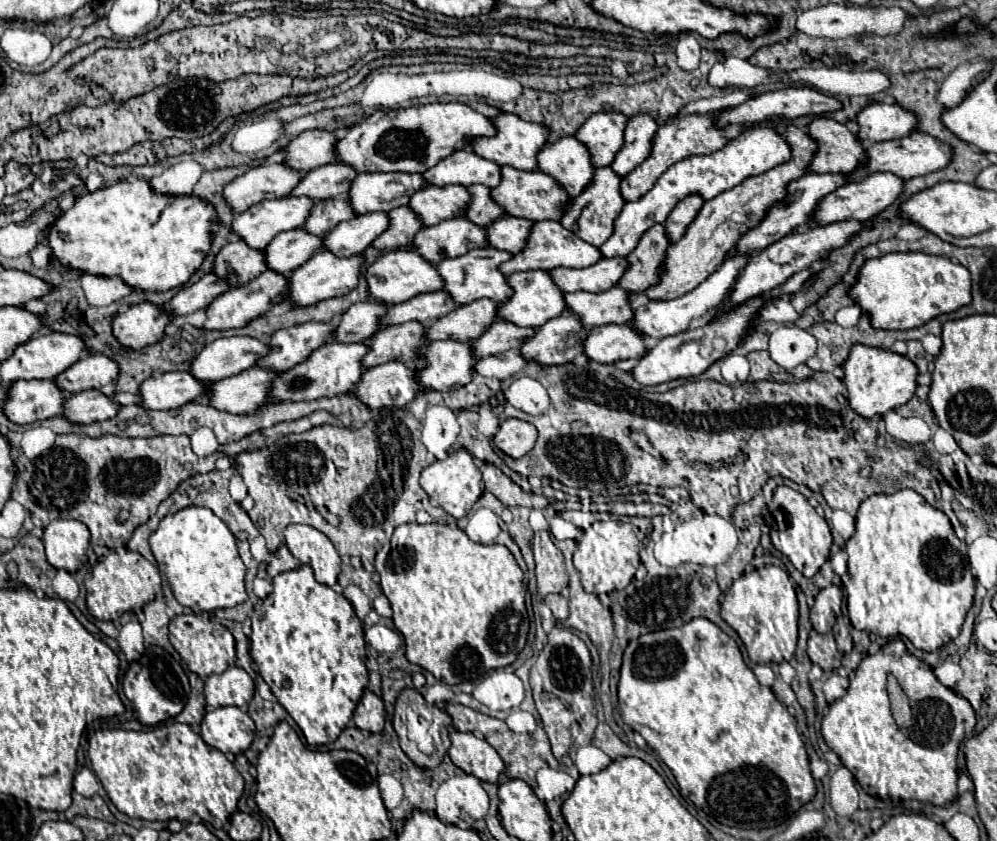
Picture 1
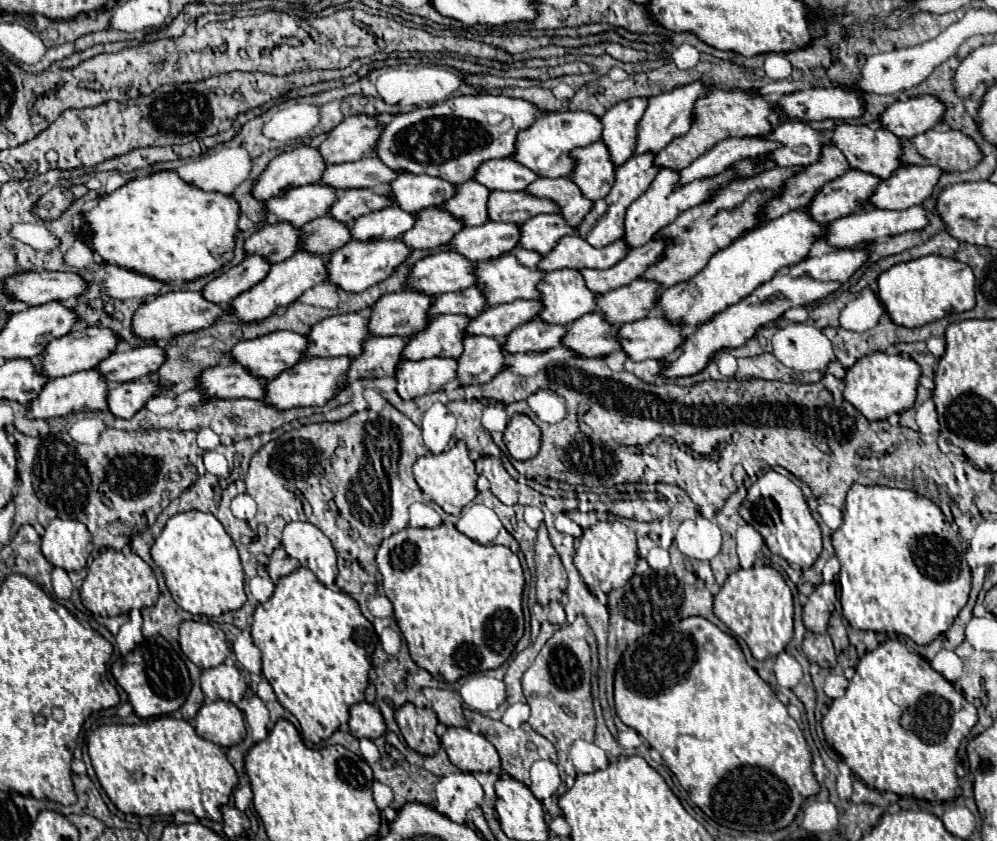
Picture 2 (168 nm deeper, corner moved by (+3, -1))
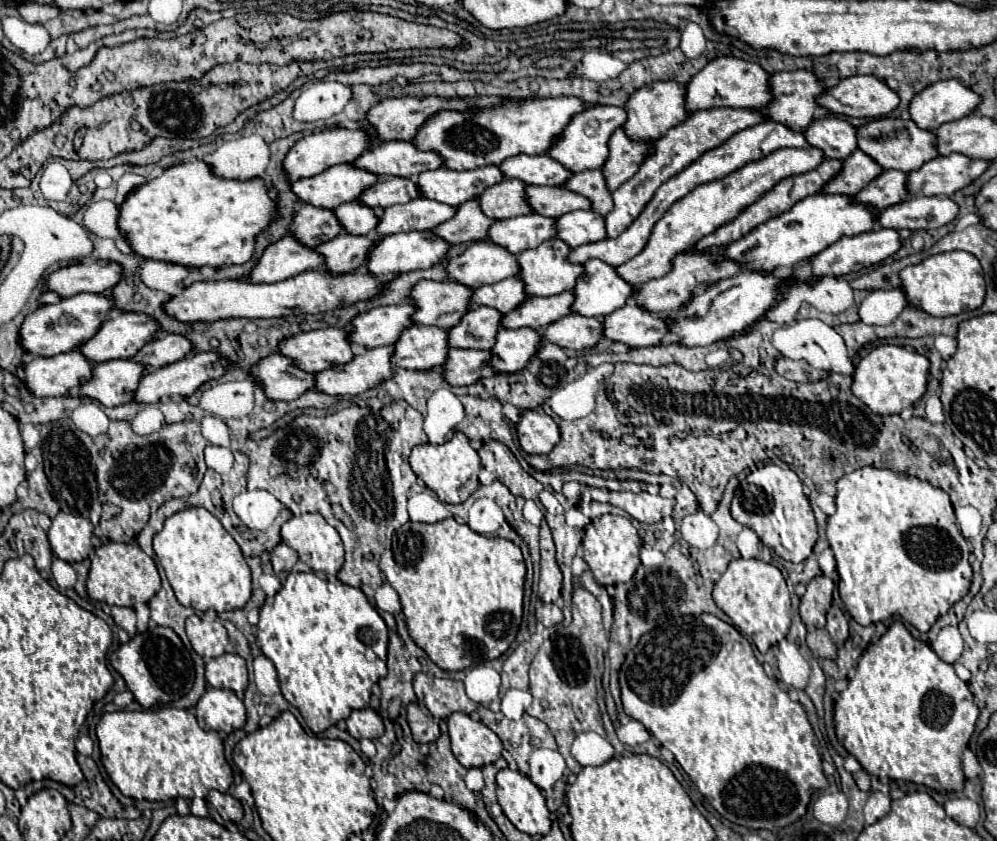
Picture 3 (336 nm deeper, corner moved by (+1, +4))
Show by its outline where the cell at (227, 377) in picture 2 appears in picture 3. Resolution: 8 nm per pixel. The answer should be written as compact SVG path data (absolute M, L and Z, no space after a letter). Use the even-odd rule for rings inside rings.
M269 355L251 367L251 377L259 383L273 401L293 401L305 391L313 389L313 373L295 367L283 355Z

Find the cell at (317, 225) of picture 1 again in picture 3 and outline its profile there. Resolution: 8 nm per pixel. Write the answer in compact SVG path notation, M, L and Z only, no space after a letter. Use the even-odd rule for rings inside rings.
M381 177L373 187L367 187L357 201L365 207L373 207L375 211L381 211L385 207L397 205L397 203L407 203L415 199L417 187L411 179L401 179L401 177Z

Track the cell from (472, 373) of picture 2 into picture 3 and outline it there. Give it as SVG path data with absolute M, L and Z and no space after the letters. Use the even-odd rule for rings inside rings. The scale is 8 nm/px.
M499 329L489 367L495 373L517 373L537 353L541 335L533 329Z

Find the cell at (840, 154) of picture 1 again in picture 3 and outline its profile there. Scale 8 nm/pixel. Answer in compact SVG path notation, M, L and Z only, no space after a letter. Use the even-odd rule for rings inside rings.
M883 117L883 119L861 125L857 129L857 145L883 169L897 169L905 173L911 173L919 169L923 163L937 157L935 135L931 131L919 129L913 121L899 121L893 117Z

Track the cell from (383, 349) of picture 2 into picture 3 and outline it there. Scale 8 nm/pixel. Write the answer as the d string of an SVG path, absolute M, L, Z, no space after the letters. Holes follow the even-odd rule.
M413 325L401 331L397 343L393 343L391 365L409 371L427 371L445 361L449 345L447 331L439 327Z

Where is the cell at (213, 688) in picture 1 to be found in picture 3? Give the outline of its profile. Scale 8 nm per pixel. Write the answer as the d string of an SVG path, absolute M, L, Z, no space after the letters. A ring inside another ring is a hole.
M225 653L209 659L205 665L205 679L211 687L231 689L239 699L247 687L247 665L237 653Z

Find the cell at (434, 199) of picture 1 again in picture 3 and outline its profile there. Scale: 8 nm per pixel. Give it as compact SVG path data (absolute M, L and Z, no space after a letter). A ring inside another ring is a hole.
M505 179L505 183L489 187L489 191L477 201L481 211L491 219L509 219L531 213L531 207L525 203L525 183L519 179Z

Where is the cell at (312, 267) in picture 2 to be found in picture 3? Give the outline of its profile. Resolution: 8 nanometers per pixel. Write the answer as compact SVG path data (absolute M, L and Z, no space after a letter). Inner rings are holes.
M341 233L337 235L337 239L329 239L329 243L321 243L317 251L325 255L325 267L341 275L341 271L353 271L365 265L367 253L375 241L377 237L355 237L355 235Z

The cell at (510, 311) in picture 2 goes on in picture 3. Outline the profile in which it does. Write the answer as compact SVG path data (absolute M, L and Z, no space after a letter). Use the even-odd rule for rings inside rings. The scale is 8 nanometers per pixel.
M571 291L551 297L527 297L521 305L517 305L513 311L501 317L501 327L505 329L529 327L541 331L545 325L569 315L571 303L573 303Z

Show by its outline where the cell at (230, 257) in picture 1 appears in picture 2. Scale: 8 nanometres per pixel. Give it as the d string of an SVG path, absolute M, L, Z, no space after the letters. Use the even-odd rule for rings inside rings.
M291 222L267 224L245 242L247 254L263 252L263 256L271 256L273 264L291 258L301 246L301 228L295 228Z

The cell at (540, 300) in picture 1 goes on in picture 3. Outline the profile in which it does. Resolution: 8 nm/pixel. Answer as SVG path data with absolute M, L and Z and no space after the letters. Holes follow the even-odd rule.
M591 259L583 267L585 275L581 275L581 279L577 279L577 287L573 287L573 313L603 317L623 307L633 295L633 287L617 275L615 267L599 259Z

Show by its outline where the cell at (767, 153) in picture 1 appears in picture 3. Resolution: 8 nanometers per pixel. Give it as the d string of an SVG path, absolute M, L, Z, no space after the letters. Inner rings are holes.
M837 117L815 119L803 131L803 135L811 147L817 147L819 151L823 151L825 159L841 159L843 161L857 147L855 127Z

